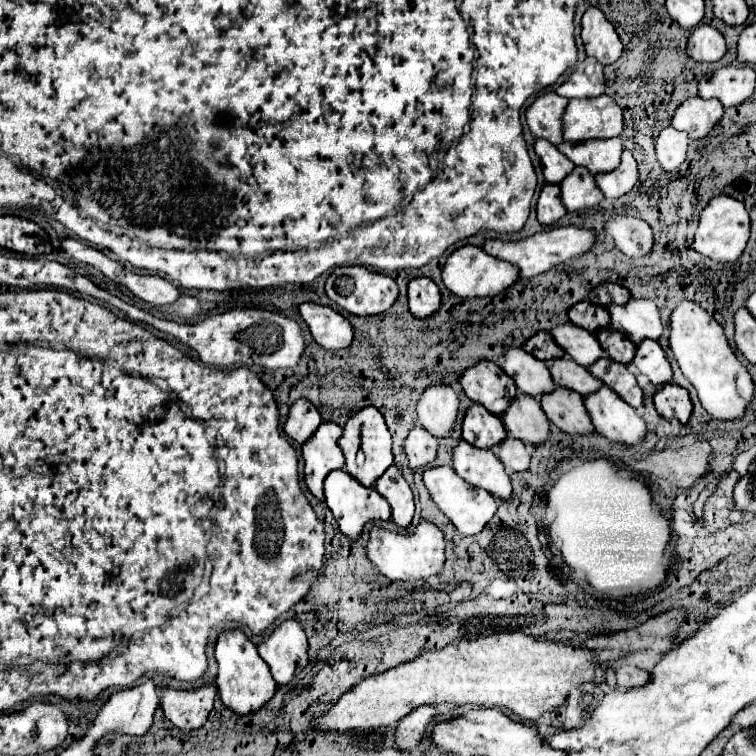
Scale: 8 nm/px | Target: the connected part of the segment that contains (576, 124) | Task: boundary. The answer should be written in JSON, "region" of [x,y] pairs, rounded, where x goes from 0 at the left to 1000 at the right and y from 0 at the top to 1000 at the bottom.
{"region":[[[802,124],[791,130],[757,130],[746,148],[746,185],[812,183],[825,172],[820,140]]]}

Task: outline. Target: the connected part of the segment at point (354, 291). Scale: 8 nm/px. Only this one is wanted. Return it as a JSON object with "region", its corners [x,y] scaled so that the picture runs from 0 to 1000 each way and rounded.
{"region":[[[450,352],[442,354],[442,360],[431,370],[431,392],[463,415],[489,418],[489,415],[511,413],[524,399],[526,378],[521,368],[503,360],[492,360],[481,352]]]}

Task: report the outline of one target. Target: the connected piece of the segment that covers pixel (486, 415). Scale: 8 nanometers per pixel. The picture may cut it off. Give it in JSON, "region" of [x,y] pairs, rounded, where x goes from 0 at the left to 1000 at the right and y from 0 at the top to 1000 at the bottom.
{"region":[[[624,534],[611,556],[611,579],[632,593],[648,593],[669,579],[669,569],[659,550],[635,534]]]}

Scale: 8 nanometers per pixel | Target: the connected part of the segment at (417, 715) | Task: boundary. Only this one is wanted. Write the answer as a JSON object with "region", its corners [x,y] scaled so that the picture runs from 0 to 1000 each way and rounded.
{"region":[[[556,934],[556,937],[545,939],[540,947],[534,947],[534,950],[526,955],[524,968],[521,968],[521,979],[524,979],[526,989],[532,989],[532,992],[545,992],[545,989],[556,981],[561,966],[563,966],[563,958],[566,958],[574,947],[577,947],[574,934]]]}

